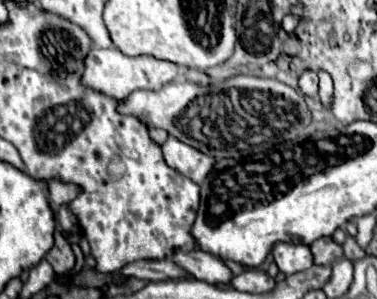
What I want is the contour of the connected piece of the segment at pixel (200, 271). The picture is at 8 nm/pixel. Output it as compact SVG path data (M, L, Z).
M174 249L172 261L200 281L230 283L230 279L232 279L230 269L218 257L214 257L212 253L202 251L202 249L190 249L190 251Z

